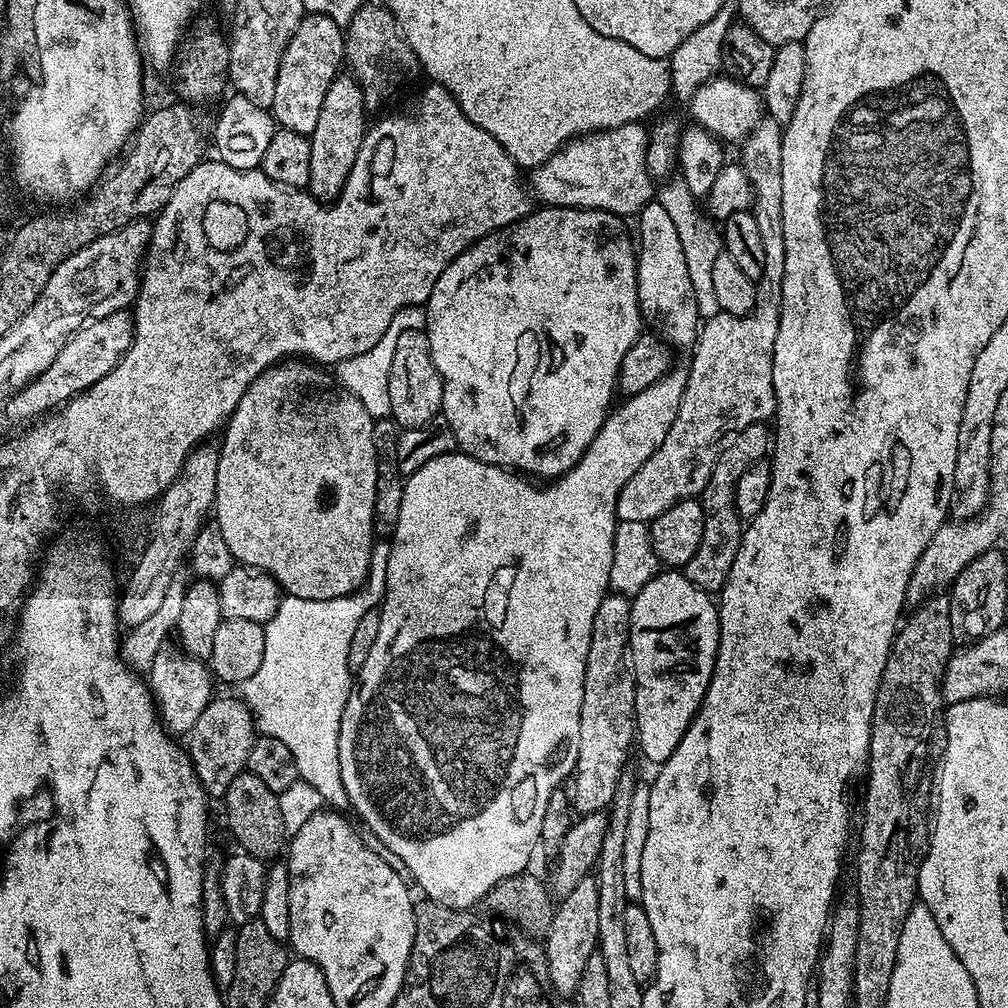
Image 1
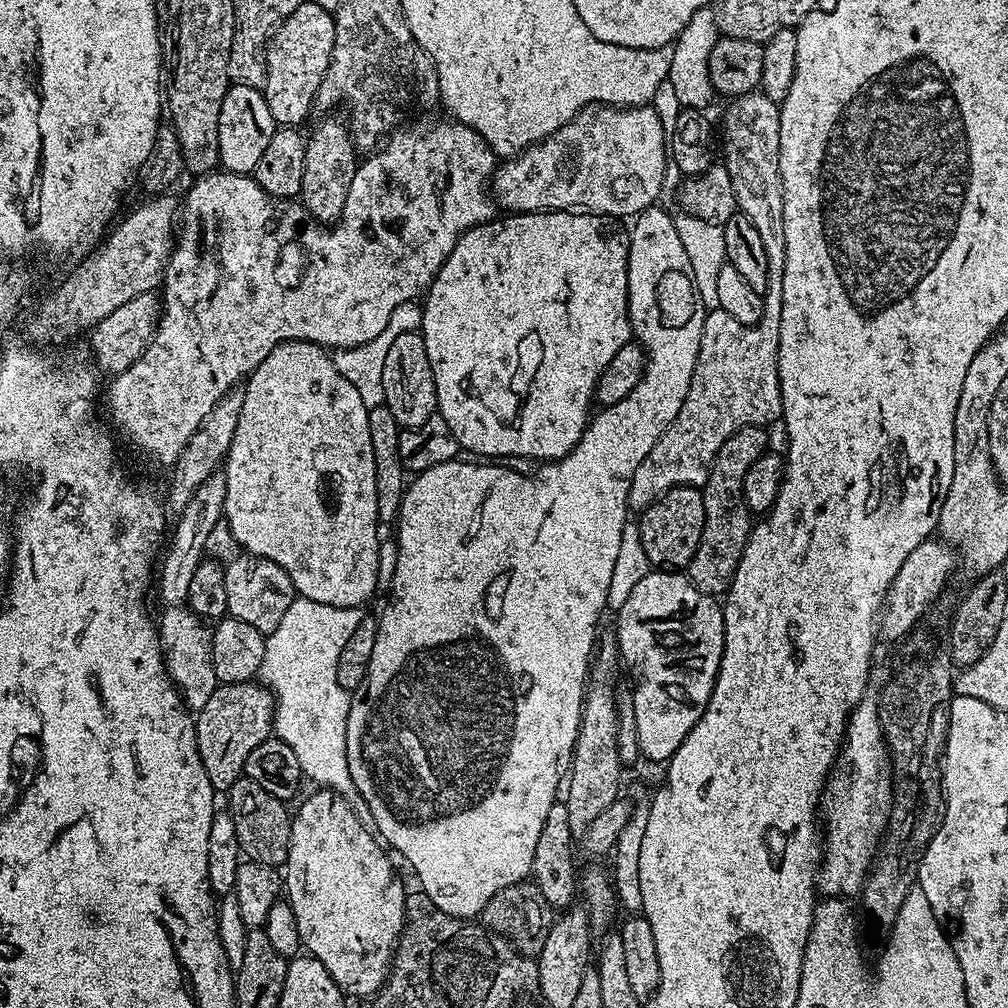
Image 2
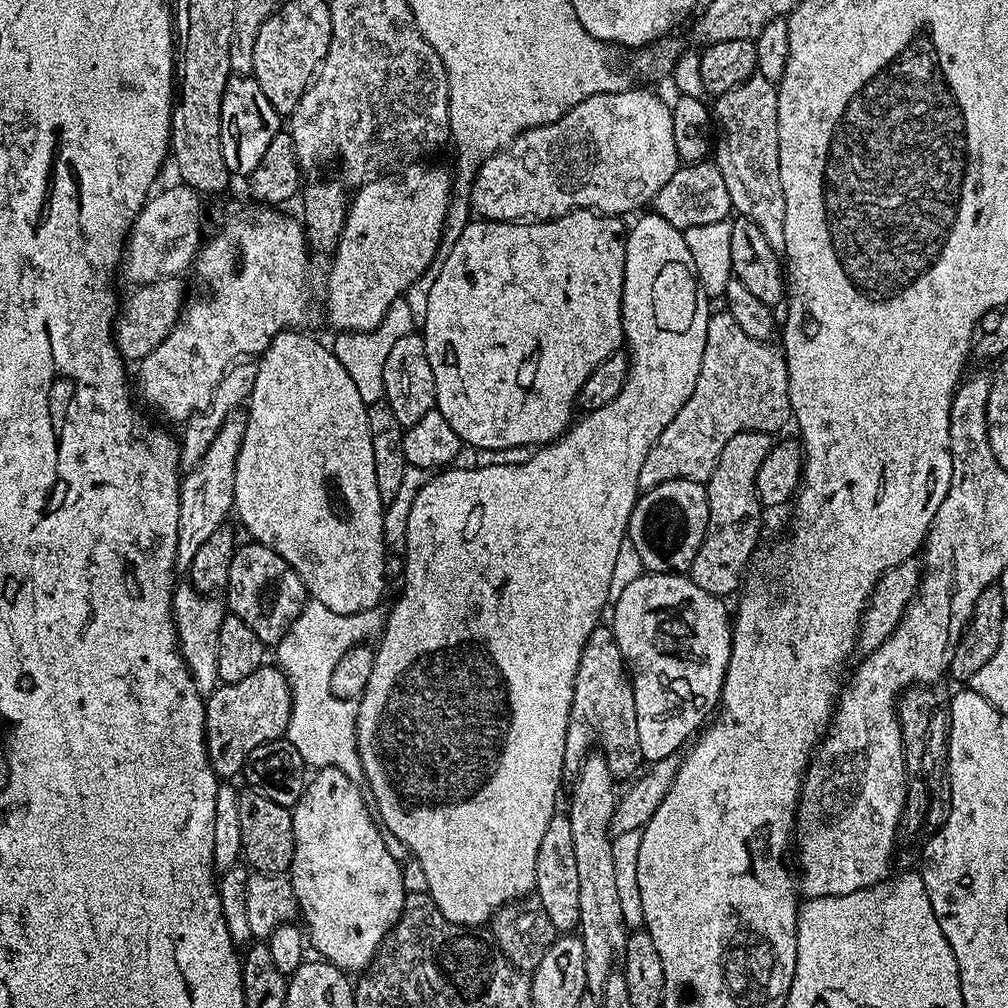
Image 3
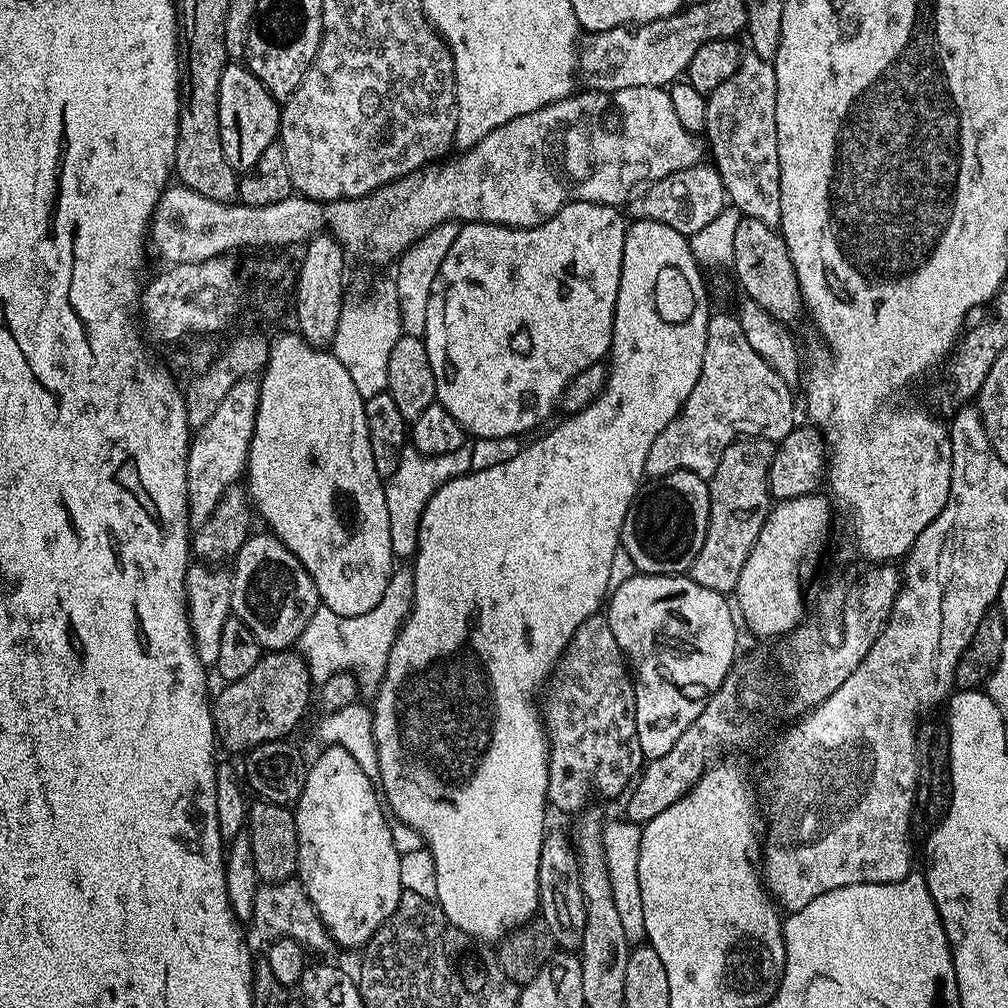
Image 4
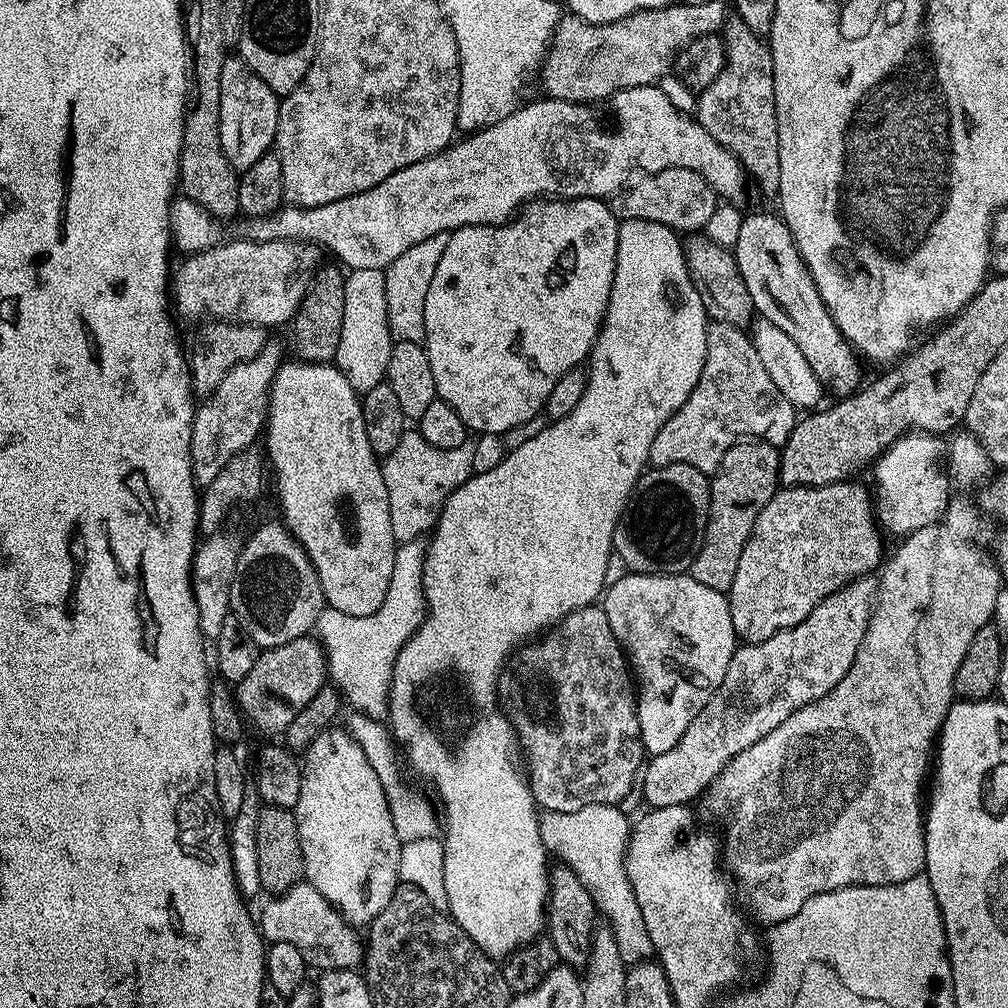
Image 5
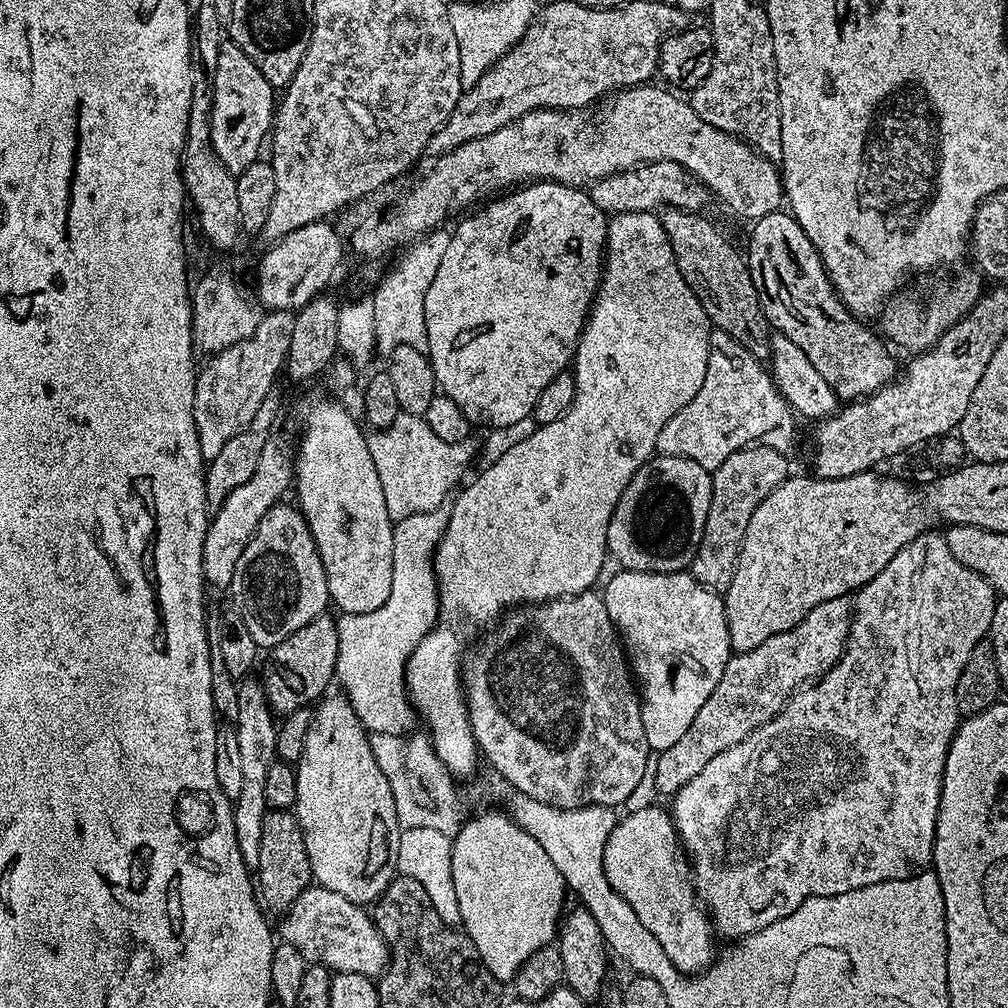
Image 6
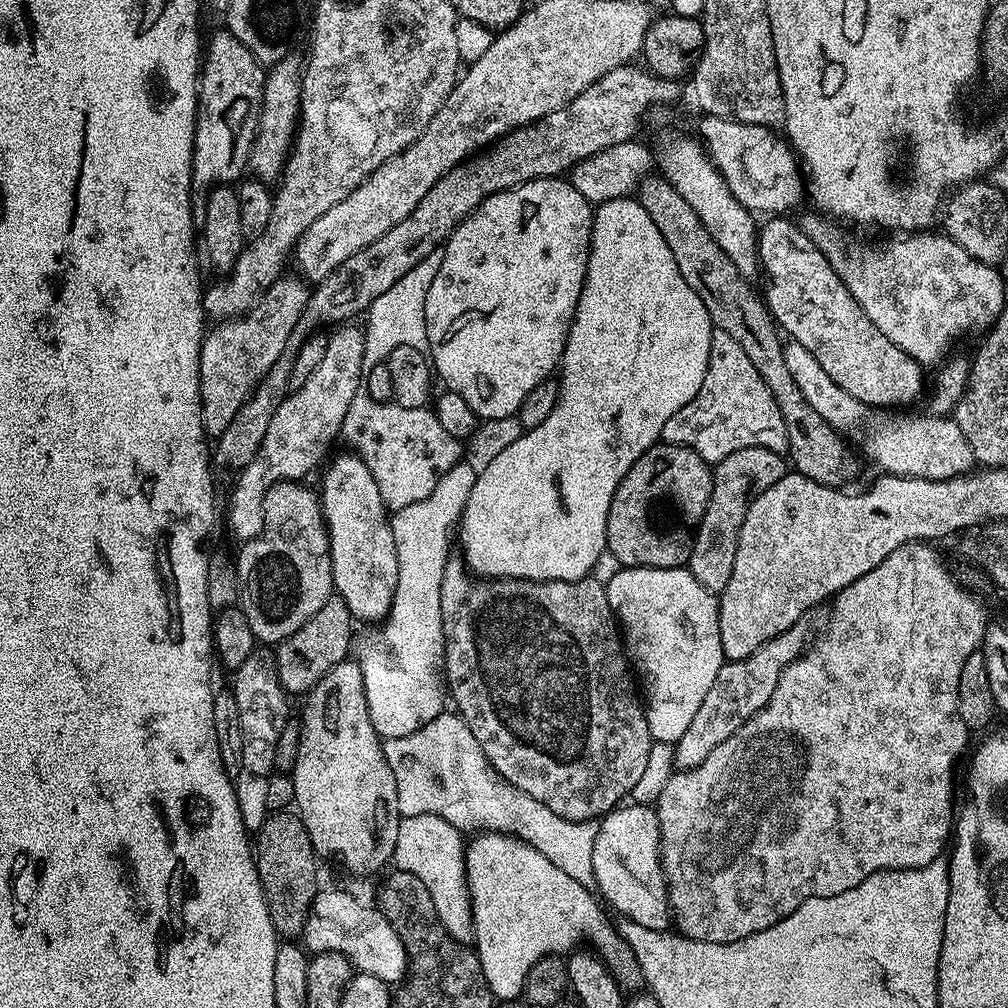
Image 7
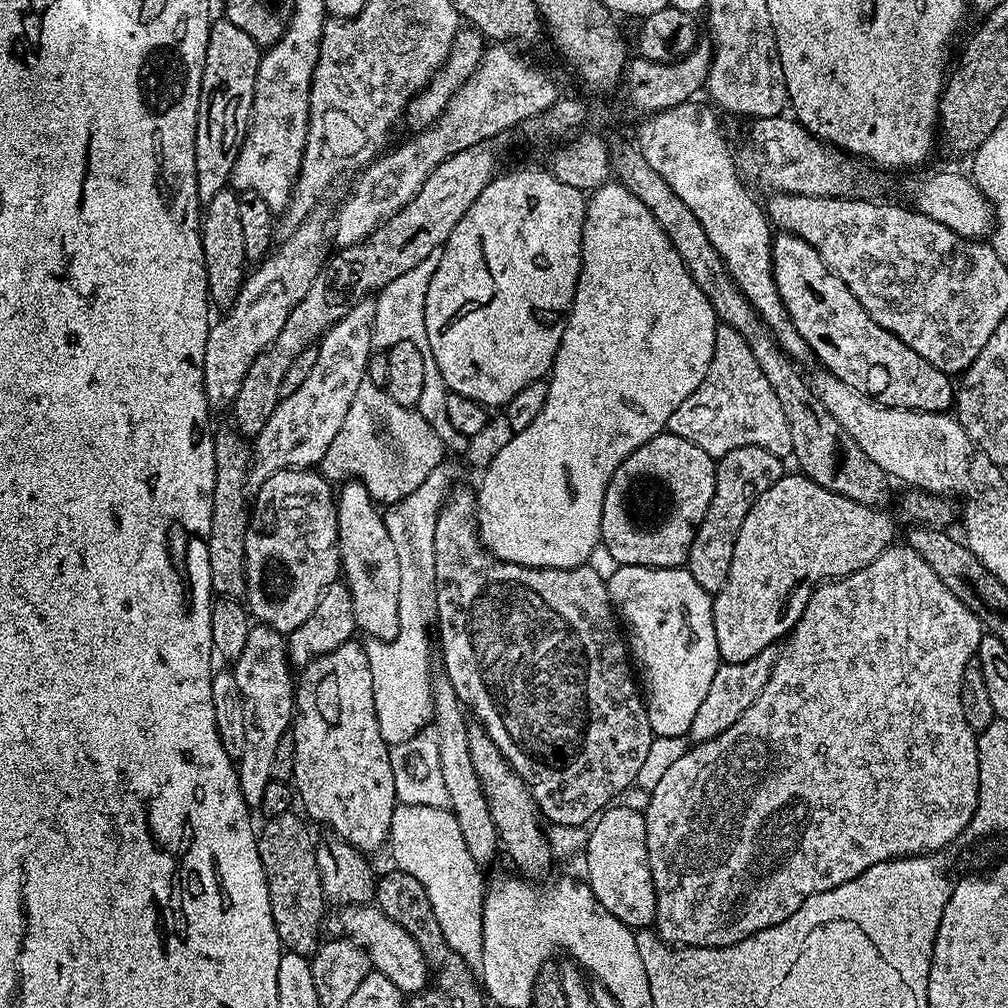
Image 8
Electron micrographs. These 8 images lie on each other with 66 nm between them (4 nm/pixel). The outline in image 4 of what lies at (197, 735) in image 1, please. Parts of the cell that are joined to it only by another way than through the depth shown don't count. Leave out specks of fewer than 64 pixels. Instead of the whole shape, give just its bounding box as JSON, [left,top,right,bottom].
[212,650,314,753]

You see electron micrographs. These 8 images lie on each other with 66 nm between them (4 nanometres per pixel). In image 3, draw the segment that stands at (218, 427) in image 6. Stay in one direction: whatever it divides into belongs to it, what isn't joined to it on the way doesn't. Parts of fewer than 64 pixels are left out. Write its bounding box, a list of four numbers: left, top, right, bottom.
[176,411,247,572]

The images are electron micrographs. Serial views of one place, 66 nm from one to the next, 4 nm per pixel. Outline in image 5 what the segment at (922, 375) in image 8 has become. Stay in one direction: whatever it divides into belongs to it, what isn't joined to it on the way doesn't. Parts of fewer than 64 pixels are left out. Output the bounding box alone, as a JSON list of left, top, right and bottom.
[734,211,862,398]

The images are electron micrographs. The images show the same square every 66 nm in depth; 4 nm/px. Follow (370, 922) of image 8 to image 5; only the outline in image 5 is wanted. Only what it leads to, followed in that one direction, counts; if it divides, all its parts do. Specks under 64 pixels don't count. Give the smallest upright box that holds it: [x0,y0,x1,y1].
[258,882,366,970]

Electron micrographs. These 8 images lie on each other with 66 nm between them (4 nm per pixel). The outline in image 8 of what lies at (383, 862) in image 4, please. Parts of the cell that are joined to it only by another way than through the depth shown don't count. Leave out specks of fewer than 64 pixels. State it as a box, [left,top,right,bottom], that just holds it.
[291,642,398,854]

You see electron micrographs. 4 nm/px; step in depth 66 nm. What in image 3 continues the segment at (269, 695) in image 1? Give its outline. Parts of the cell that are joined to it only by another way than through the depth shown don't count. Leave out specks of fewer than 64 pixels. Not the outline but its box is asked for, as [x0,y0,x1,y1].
[275,599,386,777]

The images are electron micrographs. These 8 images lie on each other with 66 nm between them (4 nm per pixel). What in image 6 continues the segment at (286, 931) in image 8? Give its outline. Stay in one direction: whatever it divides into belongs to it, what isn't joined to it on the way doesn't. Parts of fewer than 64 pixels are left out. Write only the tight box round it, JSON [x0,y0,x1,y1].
[254,810,313,914]

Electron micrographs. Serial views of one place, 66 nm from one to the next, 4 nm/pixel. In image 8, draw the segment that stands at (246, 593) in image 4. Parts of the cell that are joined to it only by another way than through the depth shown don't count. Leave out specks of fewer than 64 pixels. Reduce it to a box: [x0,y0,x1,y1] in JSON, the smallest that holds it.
[246,468,341,633]

